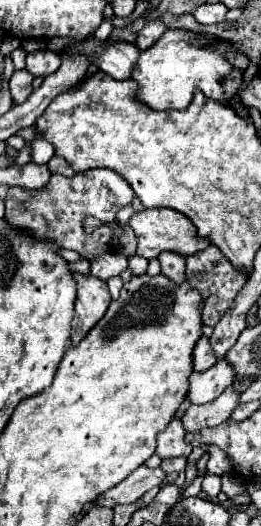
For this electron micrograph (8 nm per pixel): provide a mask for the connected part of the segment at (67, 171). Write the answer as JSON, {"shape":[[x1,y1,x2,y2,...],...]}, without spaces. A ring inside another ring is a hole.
{"shape":[[52,157,52,159,48,162,47,167,51,174,61,174,65,177,73,177,75,175,73,169,62,157]]}

